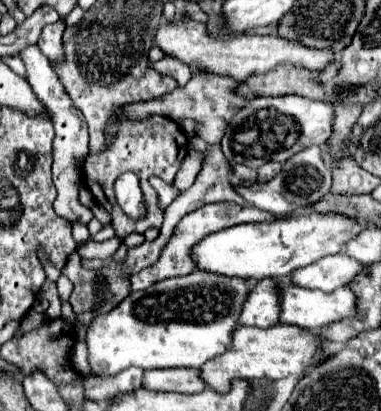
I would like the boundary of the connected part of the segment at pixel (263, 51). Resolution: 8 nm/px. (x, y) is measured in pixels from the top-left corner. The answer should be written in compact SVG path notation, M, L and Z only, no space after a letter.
M175 16L171 22L163 22L157 28L155 34L155 44L163 50L165 56L173 56L187 64L191 72L213 72L219 76L229 76L239 82L243 78L249 78L251 74L263 74L277 64L283 62L293 62L293 64L303 64L309 70L323 70L331 60L333 60L333 50L313 50L307 46L301 46L299 42L289 42L279 36L255 36L255 34L239 34L231 36L229 40L217 40L209 38L205 34L205 24L195 22L191 18Z

